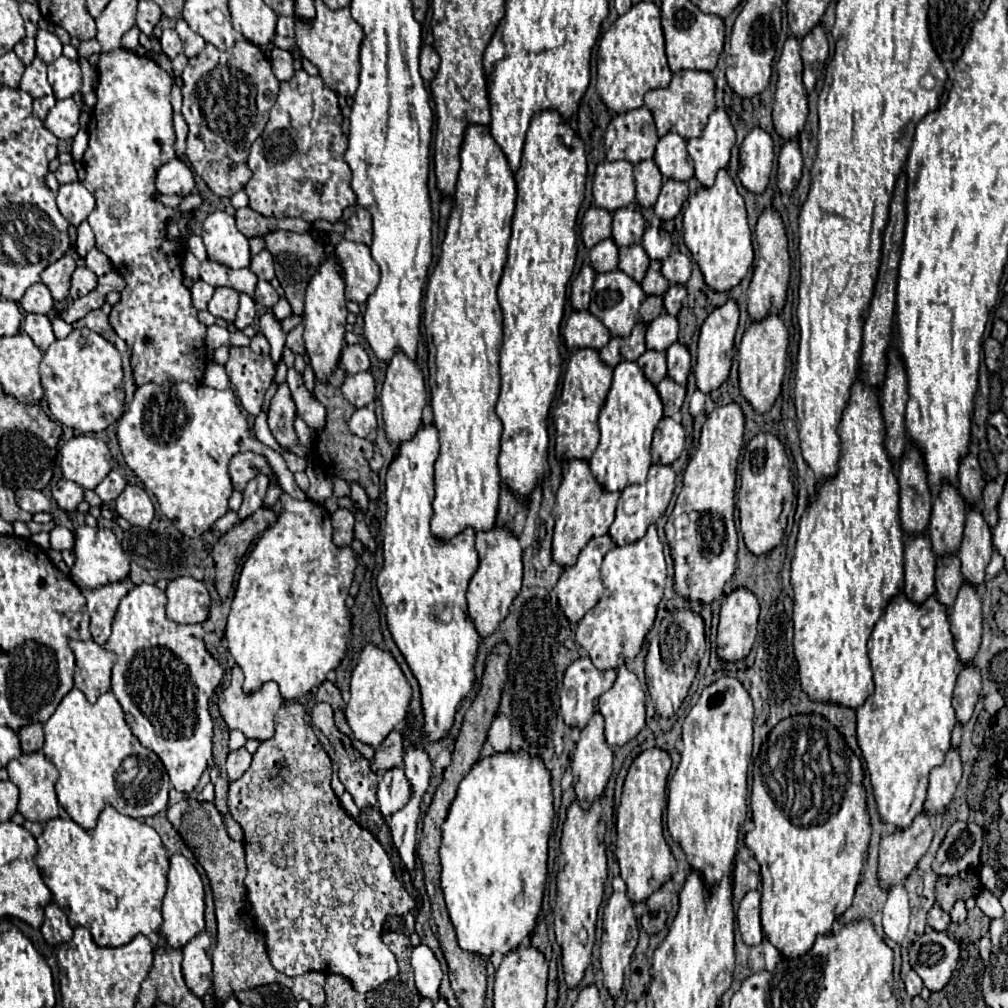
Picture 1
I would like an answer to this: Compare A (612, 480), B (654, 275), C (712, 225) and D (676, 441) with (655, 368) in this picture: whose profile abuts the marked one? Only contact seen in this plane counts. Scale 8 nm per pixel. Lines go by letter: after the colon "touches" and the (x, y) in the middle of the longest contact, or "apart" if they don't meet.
A: touches (644, 374)
B: apart
C: apart
D: apart

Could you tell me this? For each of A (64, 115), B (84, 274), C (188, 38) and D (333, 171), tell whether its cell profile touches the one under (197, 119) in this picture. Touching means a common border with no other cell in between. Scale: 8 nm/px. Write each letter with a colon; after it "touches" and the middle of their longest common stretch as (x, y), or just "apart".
A: apart
B: apart
C: touches (199, 53)
D: touches (258, 136)

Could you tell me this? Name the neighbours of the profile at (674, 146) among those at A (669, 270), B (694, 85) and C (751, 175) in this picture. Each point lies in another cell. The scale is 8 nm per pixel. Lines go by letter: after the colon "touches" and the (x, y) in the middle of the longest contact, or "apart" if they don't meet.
A: apart
B: touches (674, 132)
C: apart

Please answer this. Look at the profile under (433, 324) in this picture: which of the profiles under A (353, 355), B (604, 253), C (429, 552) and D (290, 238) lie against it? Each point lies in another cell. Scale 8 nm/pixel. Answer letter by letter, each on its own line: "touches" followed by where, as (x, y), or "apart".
A: apart
B: apart
C: touches (434, 494)
D: apart

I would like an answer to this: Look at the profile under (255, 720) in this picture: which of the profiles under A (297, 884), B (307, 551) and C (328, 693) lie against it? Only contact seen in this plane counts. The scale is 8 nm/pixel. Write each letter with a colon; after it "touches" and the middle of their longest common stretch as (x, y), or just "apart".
A: touches (274, 723)
B: touches (260, 684)
C: apart

